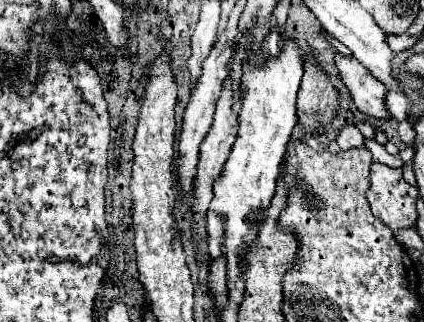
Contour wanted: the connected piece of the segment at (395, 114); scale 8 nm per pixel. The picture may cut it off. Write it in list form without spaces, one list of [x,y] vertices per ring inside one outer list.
[[[389,91],[387,93],[387,111],[391,113],[393,119],[403,121],[403,109],[401,109],[401,93]]]

